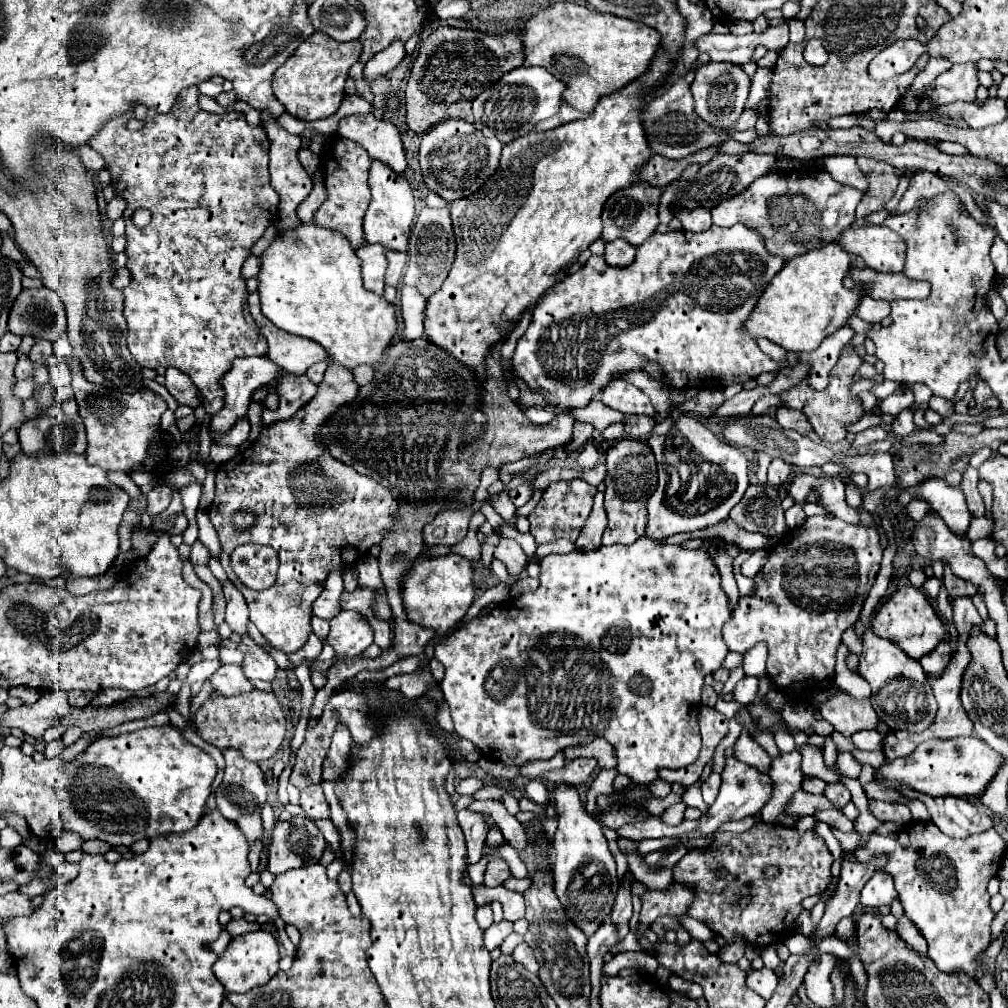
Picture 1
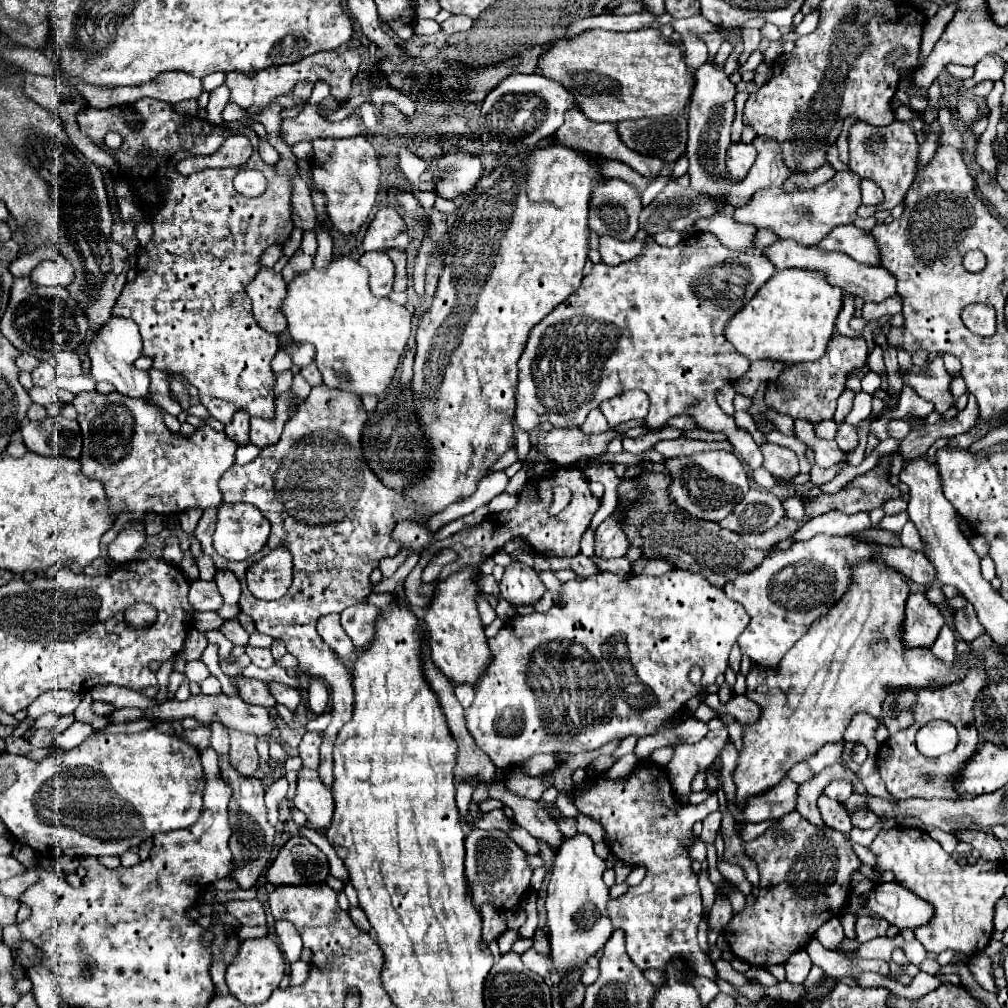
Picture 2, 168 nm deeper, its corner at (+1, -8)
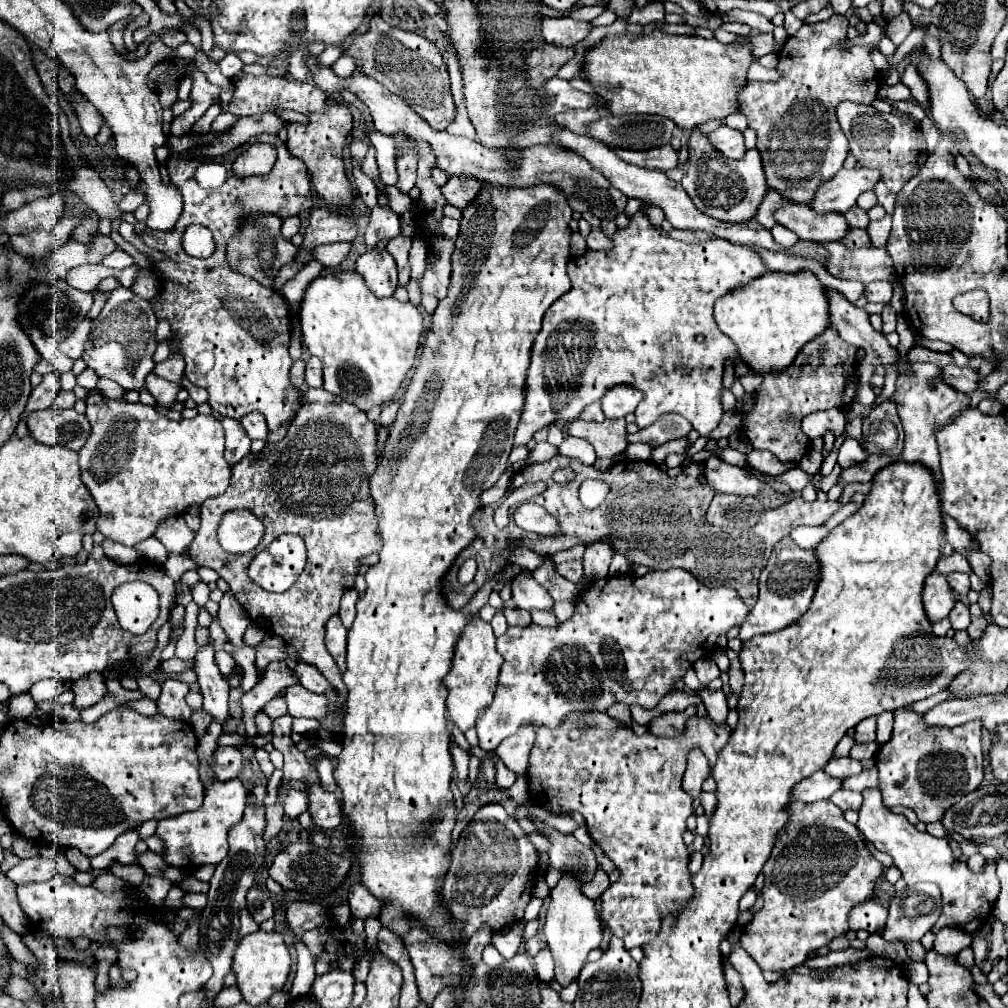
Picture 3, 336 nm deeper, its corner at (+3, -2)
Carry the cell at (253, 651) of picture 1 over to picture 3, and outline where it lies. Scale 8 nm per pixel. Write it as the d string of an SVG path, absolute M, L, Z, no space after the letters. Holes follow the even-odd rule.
M292 685L286 689L286 703L288 703L288 713L298 719L324 719L328 715L328 699L326 695L312 693L304 689L302 685Z

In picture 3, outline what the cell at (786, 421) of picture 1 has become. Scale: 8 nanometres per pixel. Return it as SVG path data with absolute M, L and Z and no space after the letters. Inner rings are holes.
M846 439L840 447L840 453L838 453L838 463L842 469L848 469L848 467L854 467L854 465L860 465L864 463L868 457L868 453L860 447L860 443L856 439Z

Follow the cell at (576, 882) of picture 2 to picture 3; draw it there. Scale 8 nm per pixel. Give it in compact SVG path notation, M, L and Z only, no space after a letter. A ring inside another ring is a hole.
M562 875L558 885L550 891L550 905L544 923L544 935L556 961L556 981L562 987L568 987L572 981L578 979L588 953L600 947L602 941L602 923L598 921L594 901L580 893L580 885L582 883L576 877Z

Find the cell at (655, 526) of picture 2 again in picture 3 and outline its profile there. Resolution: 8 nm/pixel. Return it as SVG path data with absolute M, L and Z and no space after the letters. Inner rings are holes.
M556 455L554 459L550 461L544 461L544 463L534 463L534 465L526 465L522 469L518 469L514 473L514 479L510 483L510 491L524 485L524 481L544 481L548 485L548 489L534 499L536 505L542 505L546 511L552 513L552 509L556 507L558 511L558 505L562 507L562 501L564 501L564 513L560 513L560 529L562 529L562 535L560 537L542 537L542 535L536 535L536 533L528 533L520 527L516 527L514 519L510 517L510 525L506 529L496 529L494 525L494 511L492 507L480 507L474 517L472 517L472 525L476 527L478 531L478 537L468 545L466 551L460 553L460 557L456 559L454 567L450 569L450 573L444 577L444 595L450 603L452 609L462 609L470 603L470 599L478 593L480 587L484 587L494 575L502 573L510 561L508 561L508 549L510 549L510 543L512 541L522 541L524 547L532 549L534 553L542 555L542 557L552 557L554 553L558 551L564 551L564 549L570 549L574 545L588 545L588 543L596 543L596 541L604 541L604 543L610 543L614 551L622 551L624 557L632 563L632 565L644 565L648 569L672 569L672 567L680 567L680 569L686 569L690 571L696 579L700 579L700 583L704 583L706 587L732 587L738 591L740 599L746 603L746 607L754 607L756 603L756 595L758 595L758 577L760 577L760 571L764 569L764 563L768 563L768 555L772 553L772 547L790 535L790 531L798 525L822 525L838 507L840 503L838 501L826 501L826 503L820 503L820 501L812 501L812 503L806 503L802 501L800 497L796 499L790 499L788 503L784 503L782 507L778 509L770 509L770 511L764 511L760 523L756 523L754 527L746 529L746 531L724 531L724 529L718 529L714 525L706 525L706 519L704 519L704 511L708 507L708 503L712 501L714 497L714 487L708 485L704 481L704 475L702 475L702 465L700 463L692 463L690 467L686 467L678 477L668 477L664 471L660 471L660 467L652 461L632 461L632 459L624 459L624 461L618 461L614 463L608 471L598 471L594 467L588 467L584 463L580 463L578 459L572 459L572 457L564 457L564 455ZM556 467L568 467L568 469L574 469L576 471L576 479L568 485L558 485L552 481L552 473ZM586 479L600 479L604 481L606 485L610 485L610 491L606 495L606 501L596 509L596 519L592 519L592 513L588 511L584 517L580 515L580 511L576 509L578 505L578 487L582 485L582 481ZM466 559L474 559L478 563L478 573L474 577L474 581L470 585L462 585L458 581L458 569L460 565L466 561Z

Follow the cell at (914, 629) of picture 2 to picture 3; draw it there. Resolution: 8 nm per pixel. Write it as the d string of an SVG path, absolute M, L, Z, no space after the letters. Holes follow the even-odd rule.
M936 571L926 579L922 599L924 599L926 615L932 623L948 617L948 613L952 611L952 607L956 603L956 597L952 593L952 587L950 587L946 575L936 573Z

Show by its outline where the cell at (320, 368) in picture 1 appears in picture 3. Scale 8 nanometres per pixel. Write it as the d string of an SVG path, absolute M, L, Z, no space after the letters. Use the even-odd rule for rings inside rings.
M310 357L306 363L306 385L322 387L322 363L316 357Z

